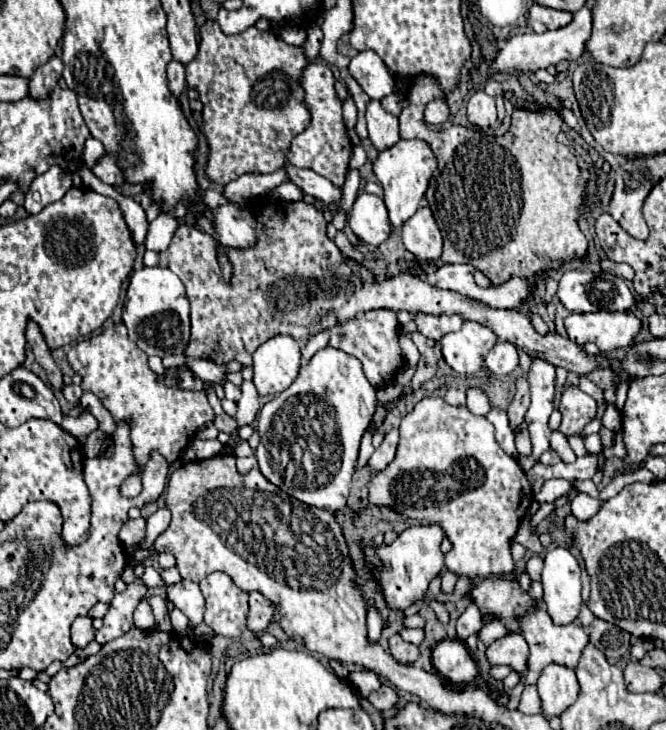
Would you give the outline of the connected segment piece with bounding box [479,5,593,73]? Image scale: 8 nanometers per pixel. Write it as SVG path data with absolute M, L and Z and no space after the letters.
M583 7L579 9L577 13L573 13L573 21L561 29L555 29L555 31L545 31L541 35L537 33L525 33L525 35L515 35L507 41L507 45L499 51L497 59L491 61L491 65L481 65L481 73L517 73L517 71L523 71L523 73L529 73L529 71L537 71L537 69L545 69L549 65L557 65L559 61L567 59L567 61L575 61L583 55L585 51L585 45L591 37L591 29L593 29L593 11L591 7Z

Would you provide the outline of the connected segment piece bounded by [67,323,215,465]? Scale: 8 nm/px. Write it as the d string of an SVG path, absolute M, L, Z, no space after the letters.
M123 323L73 345L67 359L73 371L83 379L83 391L93 391L115 421L131 421L131 441L139 465L149 459L151 451L159 451L167 461L175 463L193 441L197 429L215 419L203 391L181 391L159 383L159 377L147 365L147 355L129 341Z

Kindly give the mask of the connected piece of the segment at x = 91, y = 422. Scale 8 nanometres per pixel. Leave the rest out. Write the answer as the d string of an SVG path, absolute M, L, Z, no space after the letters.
M85 413L79 419L73 419L73 417L63 419L61 429L71 433L73 437L81 437L81 435L89 435L91 431L95 431L97 429L97 421L95 421L95 417L91 413Z

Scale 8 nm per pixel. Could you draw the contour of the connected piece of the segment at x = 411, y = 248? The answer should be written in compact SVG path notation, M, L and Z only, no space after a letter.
M421 207L409 221L405 221L403 243L405 249L417 257L417 261L437 263L441 259L443 237L429 207Z

